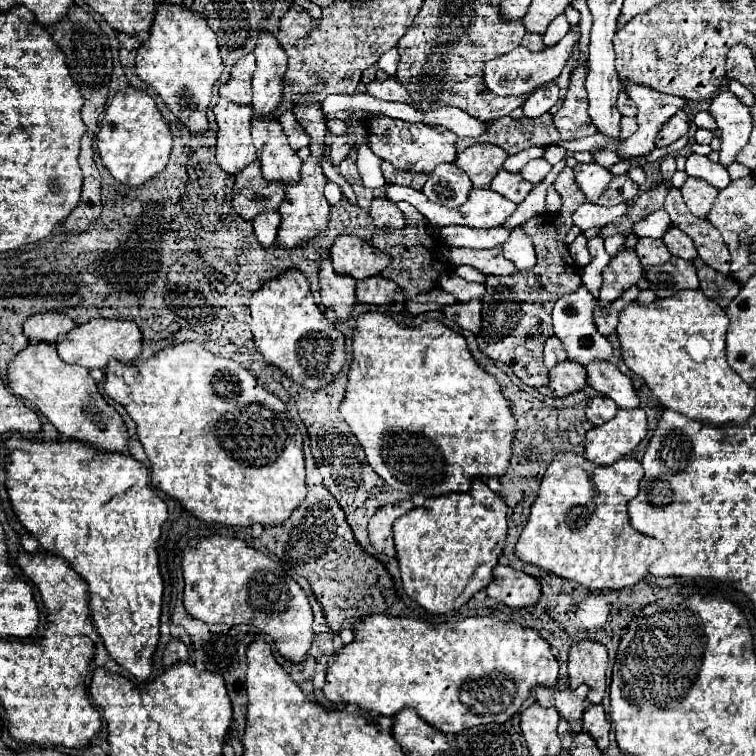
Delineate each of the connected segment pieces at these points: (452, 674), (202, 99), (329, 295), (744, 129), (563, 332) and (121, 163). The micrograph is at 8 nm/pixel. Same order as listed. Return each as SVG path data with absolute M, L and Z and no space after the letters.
M369 616L369 620L361 620L355 624L353 630L355 638L351 644L347 644L335 658L333 666L327 670L327 682L323 686L323 694L327 700L331 702L347 702L347 704L357 704L359 708L367 710L367 712L377 712L381 716L395 716L401 708L415 708L419 712L419 716L423 716L423 720L427 720L431 726L435 726L437 730L445 732L445 734L459 734L467 728L479 726L479 724L489 724L489 722L497 722L503 724L509 718L513 718L523 702L527 700L529 692L533 686L555 686L557 684L557 676L559 676L559 664L555 660L555 656L551 654L549 644L537 634L537 630L533 628L523 628L515 622L501 622L497 618L467 618L467 620L457 620L457 622L445 622L445 624L427 624L421 620L413 620L413 618L389 618L389 616Z
M159 6L149 38L137 52L135 68L139 78L157 92L157 96L187 126L191 134L197 136L209 130L207 108L211 102L213 84L223 74L223 64L215 34L201 16L183 6Z
M325 254L325 256L321 256L319 284L321 284L321 304L335 312L337 322L347 322L347 318L351 316L351 310L357 302L357 298L355 298L357 282L351 276L335 274L331 268L329 254Z
M731 90L717 94L709 104L709 114L717 122L721 134L721 164L729 166L735 162L737 154L747 146L753 128L751 108L743 104Z
M579 284L577 290L561 296L553 308L555 336L561 340L565 352L567 352L567 358L573 362L579 362L585 368L593 362L609 362L613 358L613 344L607 340L607 336L599 334L599 330L595 326L595 306L597 306L597 302L595 302L593 294L583 284Z
M137 90L121 92L113 98L97 134L97 150L103 166L111 172L115 180L131 188L139 188L151 182L167 166L171 142L171 130L159 114L155 100L147 92Z

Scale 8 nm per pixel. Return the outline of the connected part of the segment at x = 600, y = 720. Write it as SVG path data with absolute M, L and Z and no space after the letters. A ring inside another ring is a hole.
M589 706L583 714L583 730L589 732L593 736L593 740L597 742L597 748L603 752L609 746L609 732L611 732L611 724L605 718L603 706Z

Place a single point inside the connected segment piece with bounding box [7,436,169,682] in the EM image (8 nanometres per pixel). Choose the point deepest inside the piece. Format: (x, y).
(98, 512)

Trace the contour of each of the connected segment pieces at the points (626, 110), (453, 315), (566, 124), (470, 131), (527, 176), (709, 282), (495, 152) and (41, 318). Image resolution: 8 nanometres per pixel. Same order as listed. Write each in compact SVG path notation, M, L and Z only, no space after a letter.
M623 91L618 94L617 109L623 116L635 116L637 114L637 108L635 108L633 100L629 100Z
M471 300L471 302L465 302L465 304L459 302L455 306L449 306L443 312L445 312L445 316L449 320L453 320L455 324L459 324L461 328L471 330L473 334L479 334L481 324L483 324L481 308L483 308L483 302L481 300Z
M583 60L569 78L567 96L553 116L553 122L561 134L561 140L573 140L591 136L597 132L589 112L587 112L587 92L585 92L585 78L587 78L587 60Z
M439 108L431 110L429 116L425 116L427 124L441 124L455 132L457 136L479 136L485 128L485 122L479 122L471 118L467 112L457 108Z
M537 158L529 161L520 174L525 180L536 185L545 178L545 174L551 170L551 167L551 164L547 164L543 158Z
M703 266L697 270L699 274L699 282L701 282L701 292L711 298L713 302L717 302L721 308L727 308L729 302L737 296L739 292L739 284L731 278L721 276L719 272L715 272L709 266Z
M473 144L471 148L457 154L457 164L471 178L475 188L489 188L491 180L497 176L507 154L505 150L491 144Z
M35 314L23 324L23 332L33 342L55 342L59 334L73 330L75 324L65 314Z

